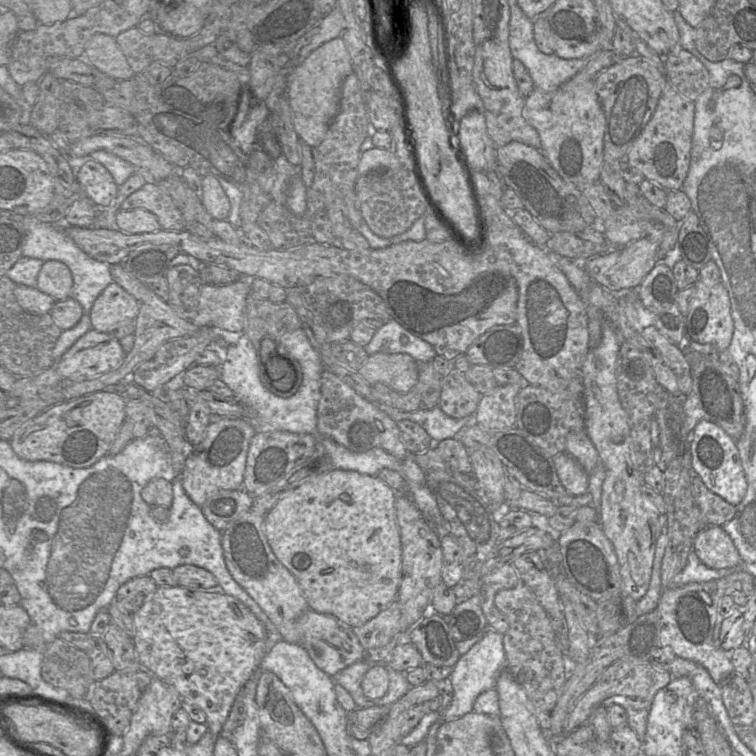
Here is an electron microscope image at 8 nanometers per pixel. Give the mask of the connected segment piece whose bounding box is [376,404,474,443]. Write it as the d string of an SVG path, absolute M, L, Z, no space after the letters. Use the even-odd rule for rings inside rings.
M384 404L376 405L396 423L401 420L416 422L429 434L435 443L444 439L455 439L455 436L462 429L474 423L474 415L454 419L447 416L439 406L428 410L404 412Z

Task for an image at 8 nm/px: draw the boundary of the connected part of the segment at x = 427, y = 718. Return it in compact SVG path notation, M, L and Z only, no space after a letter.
M488 629L482 636L483 637L480 638L466 654L460 656L458 662L453 667L449 677L453 687L452 696L442 696L442 694L438 696L446 698L446 700L449 701L448 704L439 711L427 712L418 725L409 734L402 737L400 741L402 744L408 747L418 745L425 740L429 728L437 720L442 718L444 721L451 721L472 712L476 698L487 690L495 689L498 676L507 668L506 654L503 645L504 635Z

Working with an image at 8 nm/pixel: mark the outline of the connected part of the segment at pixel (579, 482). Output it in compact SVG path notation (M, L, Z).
M560 453L554 457L554 465L568 494L579 496L589 492L589 474L573 456Z

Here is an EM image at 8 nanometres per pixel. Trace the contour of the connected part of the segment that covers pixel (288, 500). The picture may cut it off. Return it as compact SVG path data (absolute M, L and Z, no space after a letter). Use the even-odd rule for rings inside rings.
M334 469L302 483L281 498L266 513L263 522L263 531L267 541L277 559L295 577L309 609L319 613L331 614L348 626L355 627L365 624L398 599L402 575L402 546L395 507L395 500L398 494L406 493L395 492L377 476L369 476L356 471Z

